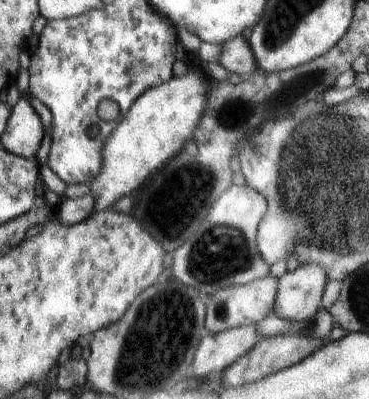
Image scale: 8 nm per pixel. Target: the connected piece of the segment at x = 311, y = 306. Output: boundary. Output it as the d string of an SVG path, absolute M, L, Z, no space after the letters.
M315 263L299 265L294 271L287 271L278 279L274 311L277 316L289 321L315 320L321 306L327 273L323 265Z

